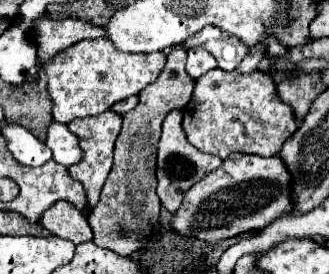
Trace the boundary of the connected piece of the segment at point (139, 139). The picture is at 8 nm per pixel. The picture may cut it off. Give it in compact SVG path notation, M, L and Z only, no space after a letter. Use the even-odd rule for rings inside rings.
M176 47L168 55L160 77L138 93L140 103L128 115L122 115L124 125L114 147L114 167L102 187L98 205L88 215L94 233L92 241L124 257L132 257L144 247L146 239L152 235L152 223L160 213L160 199L156 195L156 151L162 121L172 109L184 109L194 91L194 79L184 71L184 65L186 49ZM120 231L128 231L128 235L120 235Z

